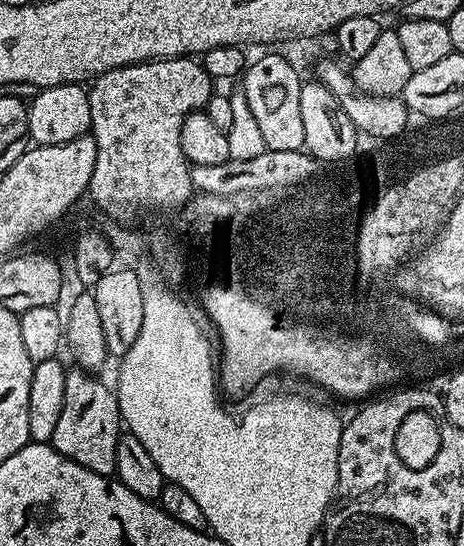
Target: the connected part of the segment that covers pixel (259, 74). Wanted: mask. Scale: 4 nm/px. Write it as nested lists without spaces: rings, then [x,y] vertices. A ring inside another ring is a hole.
[[[266,51],[259,61],[251,60],[244,73],[244,92],[256,124],[264,134],[267,150],[296,151],[304,146],[304,122],[300,120],[300,87],[303,78],[292,69],[281,52]]]

